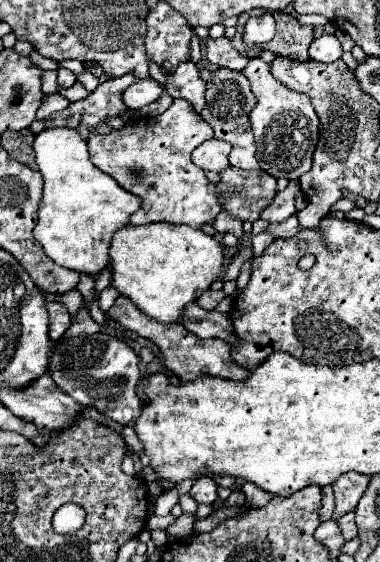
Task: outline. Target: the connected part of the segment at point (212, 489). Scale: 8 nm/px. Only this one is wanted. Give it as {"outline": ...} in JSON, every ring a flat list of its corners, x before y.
{"outline":[[199,476,191,490,189,496,197,502,197,504,211,504,213,500,217,500,217,484,209,478,209,476]]}

